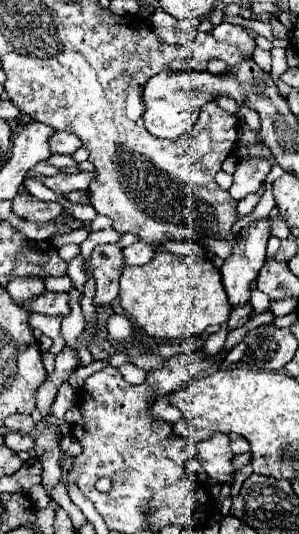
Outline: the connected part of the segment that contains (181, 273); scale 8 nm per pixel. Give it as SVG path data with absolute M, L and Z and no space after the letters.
M157 252L155 258L143 266L127 266L121 274L119 290L123 310L149 334L167 342L185 340L191 336L201 336L207 326L225 324L231 312L231 304L221 286L221 274L215 264L199 256L175 256L171 252Z

